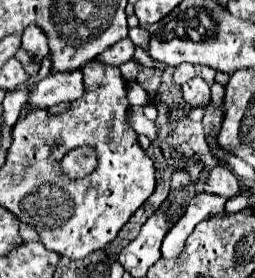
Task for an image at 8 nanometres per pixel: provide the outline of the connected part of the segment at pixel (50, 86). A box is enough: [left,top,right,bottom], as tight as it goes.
[21,69,83,116]

